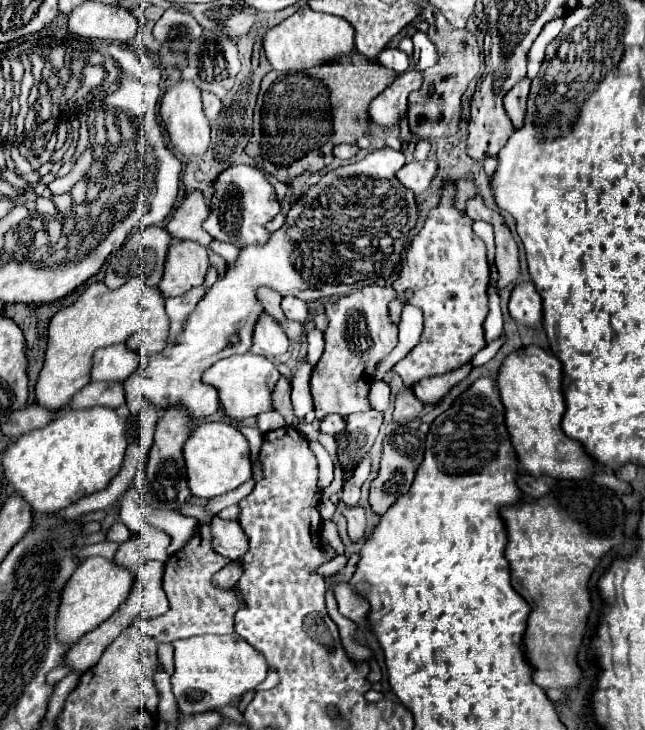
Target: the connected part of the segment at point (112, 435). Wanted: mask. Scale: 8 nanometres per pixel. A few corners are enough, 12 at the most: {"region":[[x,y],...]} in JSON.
{"region":[[60,410],[4,452],[4,478],[54,514],[110,484],[128,420]]}

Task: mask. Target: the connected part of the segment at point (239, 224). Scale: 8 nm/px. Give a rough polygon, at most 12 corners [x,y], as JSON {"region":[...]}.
{"region":[[230,166],[214,182],[204,228],[240,248],[264,244],[278,212],[260,170]]}

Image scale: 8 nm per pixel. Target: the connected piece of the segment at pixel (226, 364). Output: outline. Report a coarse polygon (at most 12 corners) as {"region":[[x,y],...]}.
{"region":[[254,356],[222,358],[202,374],[222,412],[244,420],[272,410],[278,368]]}

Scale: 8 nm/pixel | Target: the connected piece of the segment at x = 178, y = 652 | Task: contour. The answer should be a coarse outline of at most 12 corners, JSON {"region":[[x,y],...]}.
{"region":[[238,634],[174,640],[180,714],[228,706],[268,664]]}

